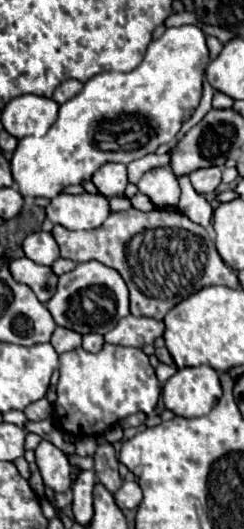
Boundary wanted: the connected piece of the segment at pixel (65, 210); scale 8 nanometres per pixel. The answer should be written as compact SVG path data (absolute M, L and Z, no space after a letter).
M57 195L47 205L47 219L69 231L97 229L109 217L109 201L103 195Z

